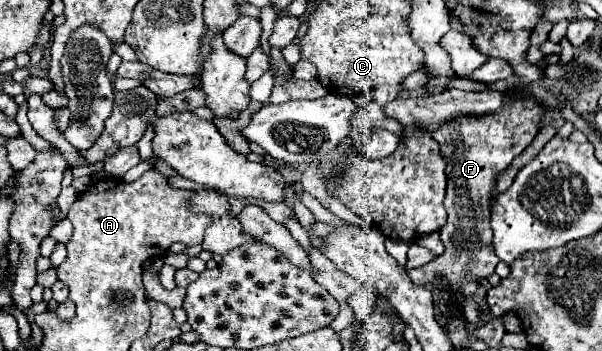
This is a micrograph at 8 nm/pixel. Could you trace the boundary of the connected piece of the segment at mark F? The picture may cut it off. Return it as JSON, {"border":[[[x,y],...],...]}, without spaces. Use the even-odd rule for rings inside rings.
{"border":[[[516,82],[508,88],[510,106],[506,110],[498,110],[498,114],[482,114],[482,118],[474,116],[458,116],[450,122],[444,122],[436,132],[434,140],[440,144],[440,154],[446,160],[446,176],[448,190],[444,206],[448,210],[448,222],[440,230],[440,240],[444,244],[444,254],[436,256],[436,260],[426,266],[408,270],[410,280],[418,284],[436,282],[446,278],[442,284],[442,294],[450,292],[458,298],[468,298],[476,292],[480,278],[488,278],[494,274],[496,264],[500,262],[494,256],[492,246],[492,228],[490,228],[490,192],[496,184],[496,176],[510,166],[510,162],[524,152],[526,146],[532,144],[534,136],[542,128],[542,116],[546,110],[538,110],[538,98],[526,92],[524,82]]]}

